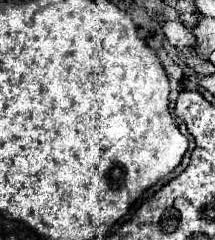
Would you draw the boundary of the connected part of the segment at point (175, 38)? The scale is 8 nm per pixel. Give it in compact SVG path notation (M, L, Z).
M168 21L168 23L164 23L162 31L164 31L168 43L178 47L178 49L180 47L190 47L190 45L196 43L196 37L192 35L192 31L186 29L180 21Z

